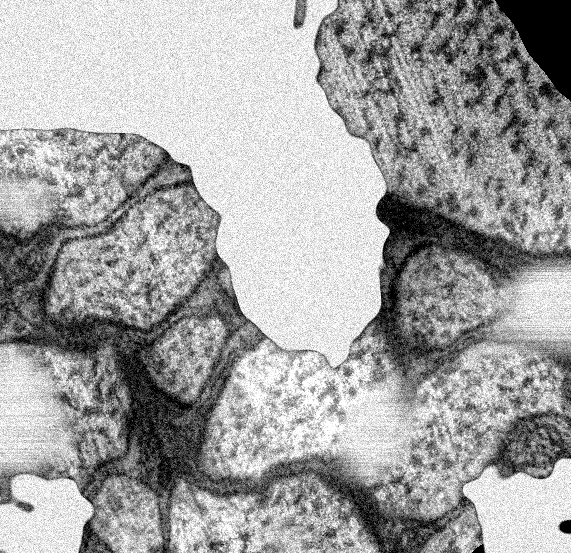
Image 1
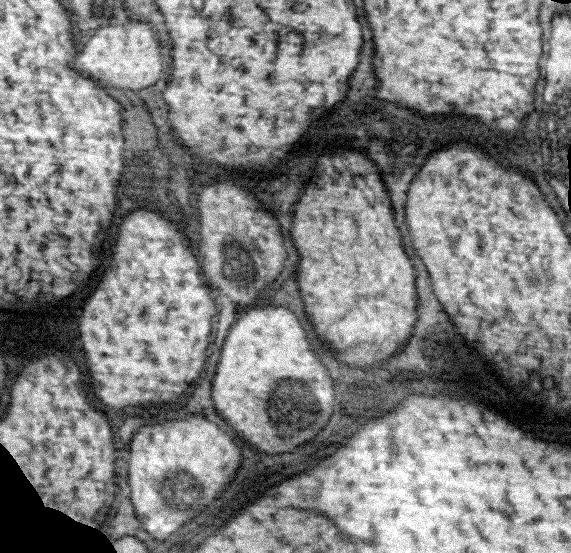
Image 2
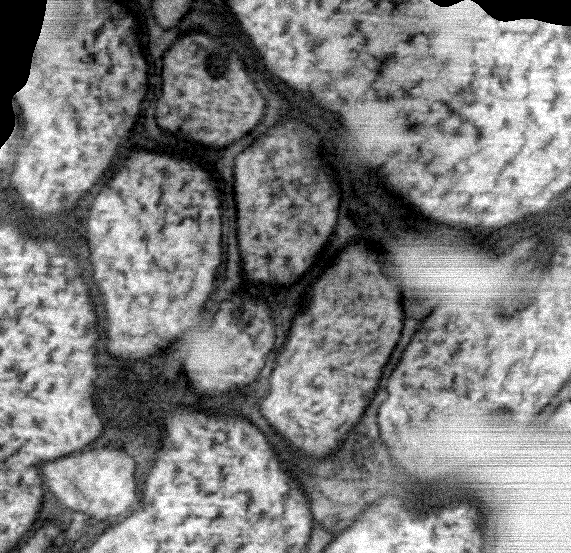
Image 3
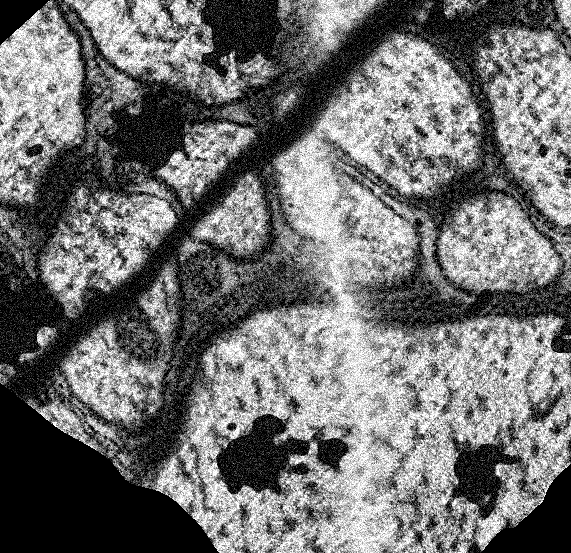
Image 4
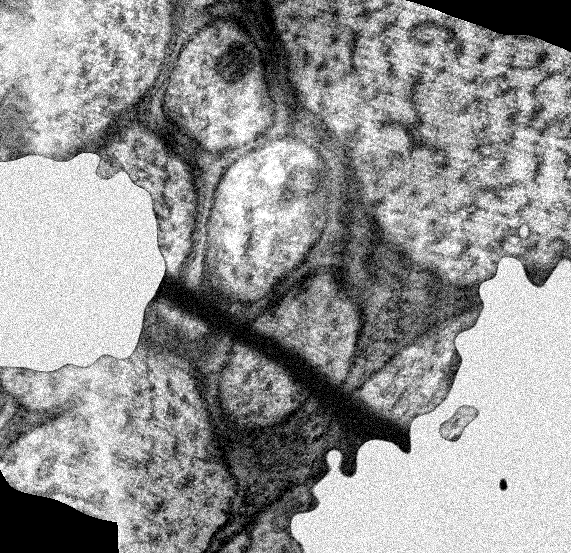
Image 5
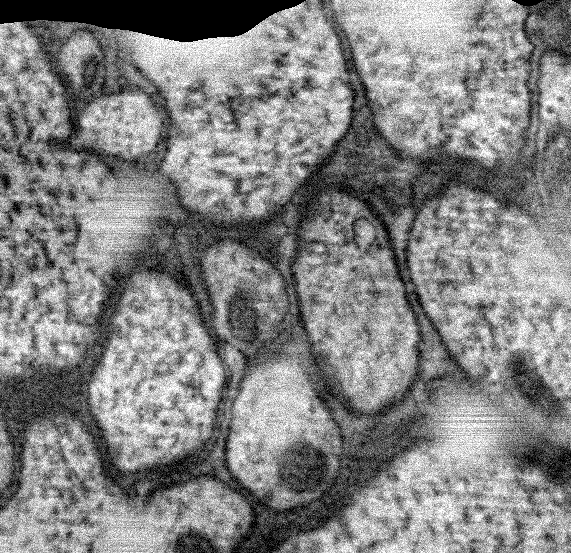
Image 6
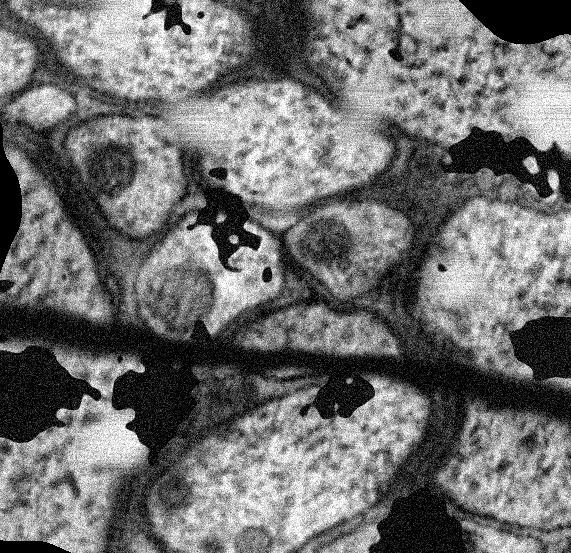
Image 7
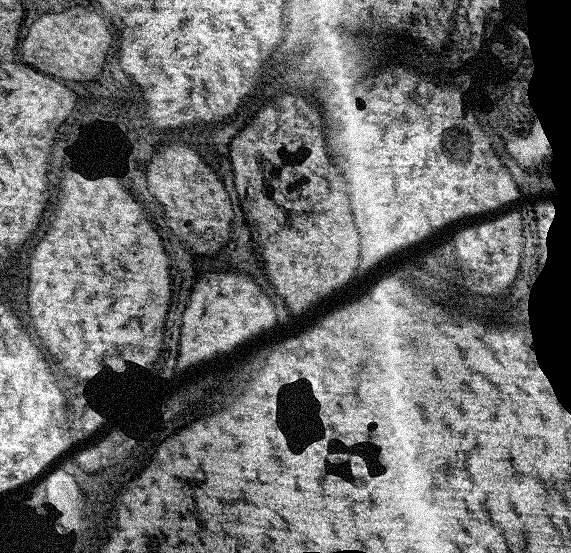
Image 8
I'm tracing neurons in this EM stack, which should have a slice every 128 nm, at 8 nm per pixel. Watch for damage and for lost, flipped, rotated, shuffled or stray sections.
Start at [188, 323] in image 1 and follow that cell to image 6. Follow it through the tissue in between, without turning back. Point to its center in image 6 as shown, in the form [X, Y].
[250, 295]

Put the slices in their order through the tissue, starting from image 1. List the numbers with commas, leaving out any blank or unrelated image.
1, 4, 8, 3, 5, 6, 2, 7

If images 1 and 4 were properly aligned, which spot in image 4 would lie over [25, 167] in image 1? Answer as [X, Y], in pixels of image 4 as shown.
[78, 236]

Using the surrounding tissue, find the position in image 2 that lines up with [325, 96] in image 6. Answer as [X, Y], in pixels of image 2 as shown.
[333, 34]

